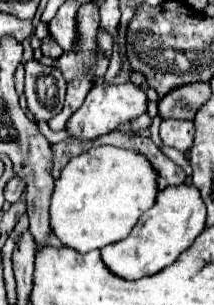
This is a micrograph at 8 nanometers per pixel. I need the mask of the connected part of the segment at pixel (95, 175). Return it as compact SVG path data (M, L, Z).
M101 146L75 156L55 180L51 194L51 232L69 248L85 254L129 236L139 216L149 210L157 196L153 166L129 150Z

